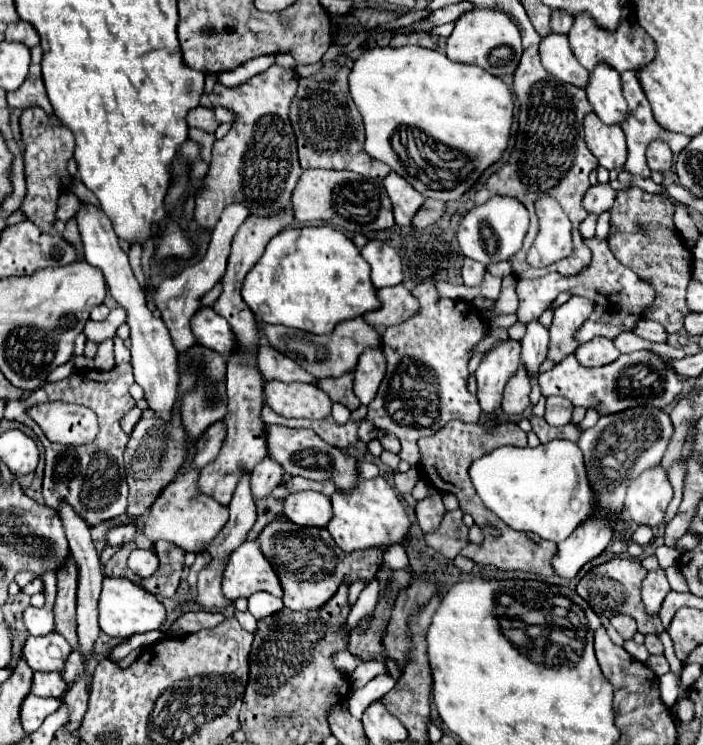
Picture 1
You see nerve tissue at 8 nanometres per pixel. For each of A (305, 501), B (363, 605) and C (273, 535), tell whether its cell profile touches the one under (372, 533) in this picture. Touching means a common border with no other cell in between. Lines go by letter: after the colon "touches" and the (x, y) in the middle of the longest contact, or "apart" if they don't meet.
A: touches (333, 512)
B: apart
C: touches (339, 548)

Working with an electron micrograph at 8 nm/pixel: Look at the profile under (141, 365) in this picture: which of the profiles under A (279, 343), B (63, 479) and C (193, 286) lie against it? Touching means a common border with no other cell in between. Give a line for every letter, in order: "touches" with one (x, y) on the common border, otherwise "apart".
A: apart
B: touches (132, 371)
C: touches (170, 335)

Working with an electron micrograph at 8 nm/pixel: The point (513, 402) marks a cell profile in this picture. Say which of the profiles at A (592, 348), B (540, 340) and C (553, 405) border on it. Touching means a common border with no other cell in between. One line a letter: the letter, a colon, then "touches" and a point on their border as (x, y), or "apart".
A: apart
B: touches (526, 369)
C: apart

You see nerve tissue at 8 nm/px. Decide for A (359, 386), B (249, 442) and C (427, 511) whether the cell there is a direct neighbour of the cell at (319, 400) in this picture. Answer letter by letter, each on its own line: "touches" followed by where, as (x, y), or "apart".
A: apart
B: touches (263, 393)
C: apart

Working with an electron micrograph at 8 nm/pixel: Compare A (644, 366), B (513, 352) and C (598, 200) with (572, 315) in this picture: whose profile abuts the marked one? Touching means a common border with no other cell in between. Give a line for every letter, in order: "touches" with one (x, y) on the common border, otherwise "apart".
A: touches (564, 358)
B: apart
C: apart

